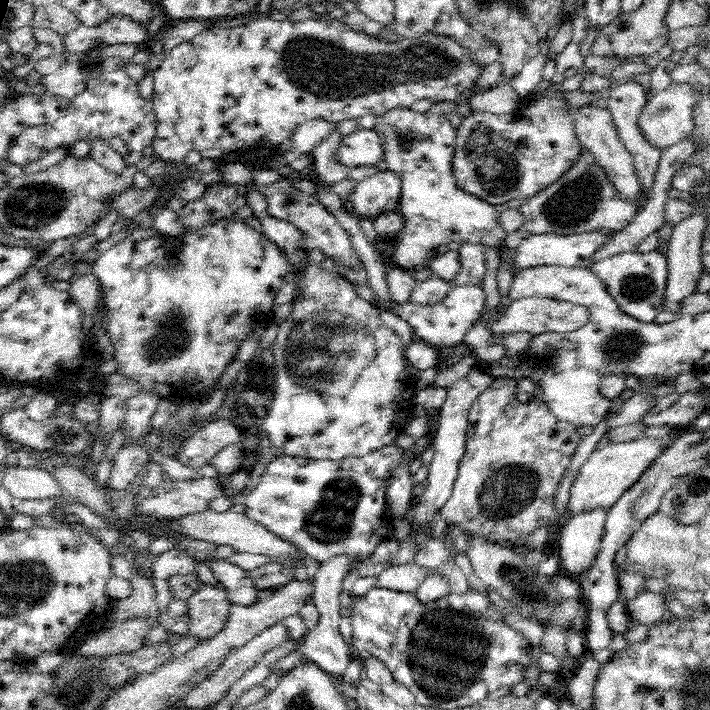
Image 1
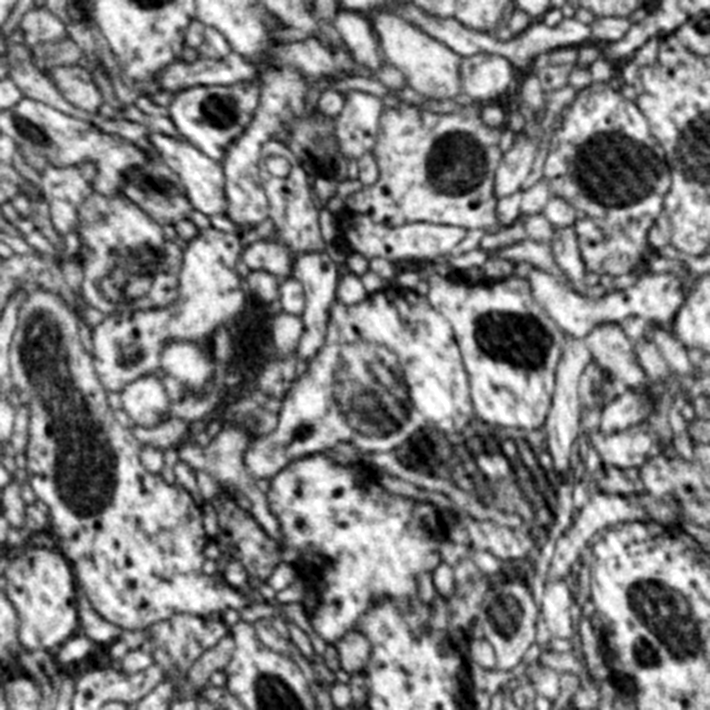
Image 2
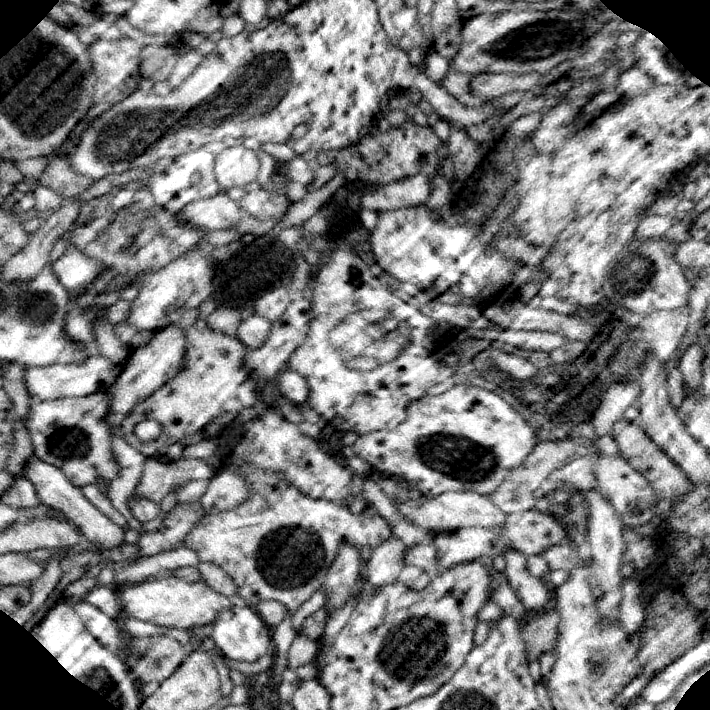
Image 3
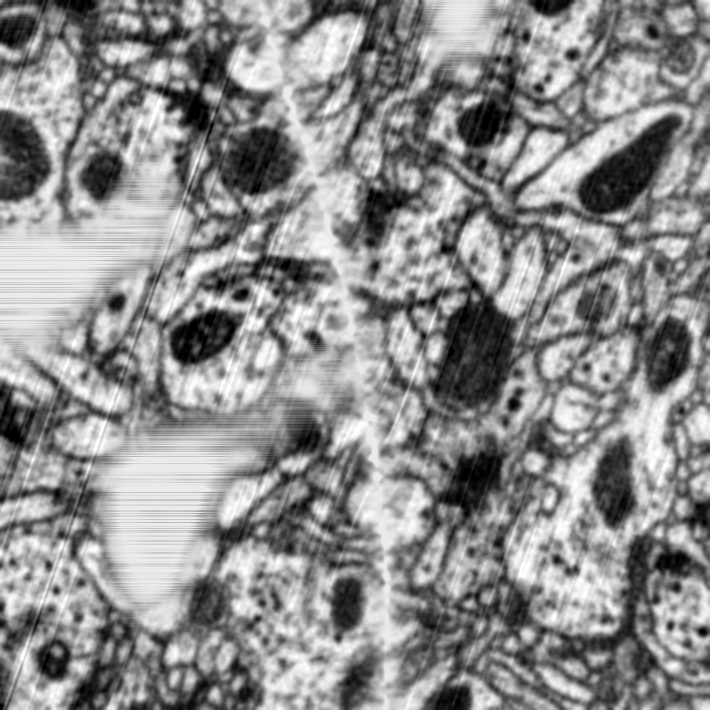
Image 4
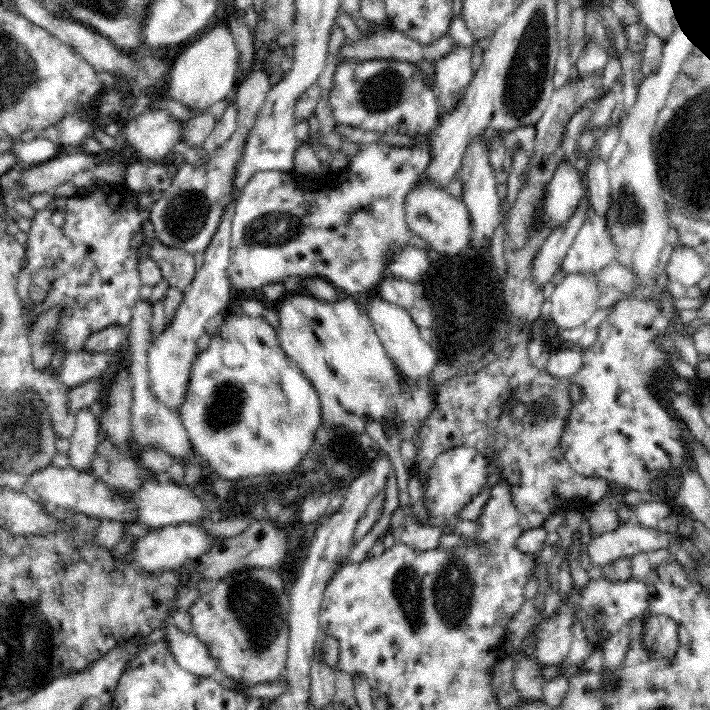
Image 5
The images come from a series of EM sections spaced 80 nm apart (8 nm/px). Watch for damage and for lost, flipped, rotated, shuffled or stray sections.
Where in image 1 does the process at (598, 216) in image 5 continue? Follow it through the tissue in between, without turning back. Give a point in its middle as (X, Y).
(419, 146)

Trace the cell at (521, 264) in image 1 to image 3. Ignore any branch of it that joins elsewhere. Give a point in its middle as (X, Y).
(97, 373)

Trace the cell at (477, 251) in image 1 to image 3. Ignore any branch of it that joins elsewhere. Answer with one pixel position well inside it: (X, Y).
(213, 381)

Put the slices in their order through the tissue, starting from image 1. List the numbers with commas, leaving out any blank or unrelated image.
1, 2, 3, 4, 5

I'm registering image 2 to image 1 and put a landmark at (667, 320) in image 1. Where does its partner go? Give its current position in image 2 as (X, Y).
(241, 71)

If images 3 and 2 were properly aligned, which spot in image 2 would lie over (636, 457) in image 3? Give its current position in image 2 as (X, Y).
(604, 475)

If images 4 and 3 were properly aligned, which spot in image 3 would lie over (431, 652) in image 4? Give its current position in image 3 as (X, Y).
(489, 106)

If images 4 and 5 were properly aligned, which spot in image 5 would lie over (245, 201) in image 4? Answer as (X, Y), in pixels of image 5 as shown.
(188, 252)

